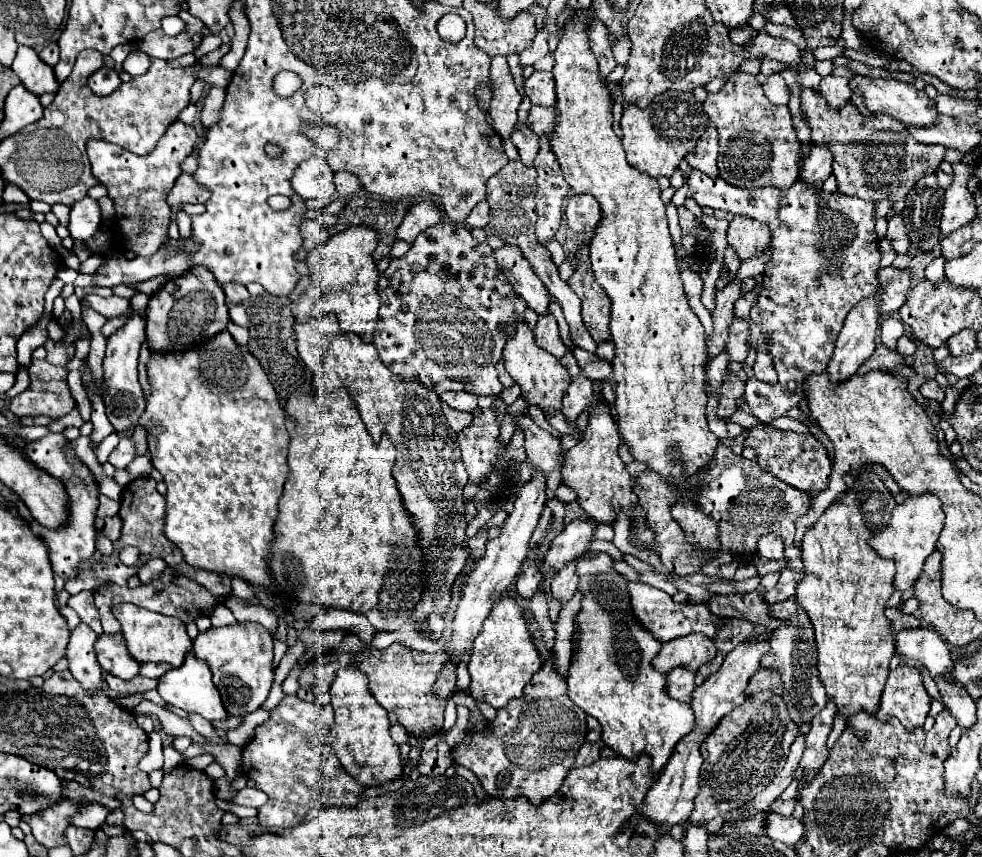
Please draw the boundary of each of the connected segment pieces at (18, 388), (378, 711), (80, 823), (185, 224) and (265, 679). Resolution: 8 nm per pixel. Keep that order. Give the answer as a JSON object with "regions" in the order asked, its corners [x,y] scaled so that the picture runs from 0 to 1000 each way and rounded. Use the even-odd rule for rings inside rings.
{"regions":[[[[21,429],[16,436],[14,450],[5,460],[7,466],[12,466],[30,452],[30,435],[27,429]]],[[[349,779],[343,784],[335,810],[337,824],[341,828],[341,842],[335,849],[335,856],[327,861],[327,866],[341,877],[349,896],[370,919],[406,910],[412,898],[412,887],[406,880],[406,870],[396,859],[396,840],[392,826],[384,821],[374,803],[374,789],[368,786],[366,779]]],[[[92,937],[84,940],[78,952],[71,954],[71,960],[74,964],[98,968],[109,961],[109,952],[111,945],[101,937]]],[[[180,247],[178,259],[182,264],[182,278],[192,280],[192,275],[195,275],[195,254],[188,247]]],[[[241,728],[229,733],[215,733],[197,749],[197,763],[211,770],[217,784],[217,796],[225,810],[233,835],[252,835],[260,831],[270,817],[278,798],[278,747],[264,728]]]]}

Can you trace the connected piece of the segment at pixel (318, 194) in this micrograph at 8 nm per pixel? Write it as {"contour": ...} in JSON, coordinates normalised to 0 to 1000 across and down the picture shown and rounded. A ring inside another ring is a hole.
{"contour":[[[315,184],[302,198],[296,208],[296,219],[307,231],[323,231],[333,233],[339,229],[339,198],[333,194],[329,184]]]}

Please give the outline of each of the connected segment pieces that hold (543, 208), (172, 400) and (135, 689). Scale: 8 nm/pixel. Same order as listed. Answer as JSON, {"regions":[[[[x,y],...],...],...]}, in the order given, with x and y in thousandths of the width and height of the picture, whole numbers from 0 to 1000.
{"regions":[[[[551,159],[551,175],[547,180],[547,226],[545,226],[545,236],[547,236],[547,259],[545,259],[545,273],[547,273],[547,282],[549,285],[557,285],[569,268],[569,259],[571,259],[571,238],[573,231],[579,224],[579,215],[573,208],[573,201],[565,201],[563,191],[563,182],[559,184],[561,173],[559,173],[559,161]]],[[[227,385],[227,387],[215,392],[213,397],[207,397],[205,401],[201,401],[188,411],[172,411],[168,415],[154,411],[154,415],[150,420],[150,443],[154,448],[154,460],[150,464],[150,476],[144,483],[142,495],[150,502],[150,518],[152,518],[156,546],[160,546],[166,553],[166,562],[170,565],[170,576],[168,576],[170,593],[168,593],[168,616],[166,616],[168,628],[174,630],[178,637],[182,637],[188,656],[199,660],[199,663],[207,663],[207,665],[223,667],[223,670],[231,670],[231,672],[243,672],[243,674],[254,677],[258,681],[278,686],[278,674],[274,670],[274,658],[272,658],[272,644],[274,644],[274,632],[278,630],[278,611],[282,604],[282,581],[286,581],[288,565],[290,565],[292,553],[294,553],[294,546],[290,541],[294,506],[290,502],[290,485],[292,483],[286,476],[284,464],[282,464],[268,427],[249,404],[243,404],[237,397],[237,392],[231,385]]],[[[107,789],[109,800],[119,807],[119,810],[144,810],[150,805],[158,805],[160,803],[160,793],[154,791],[146,791],[146,789],[137,789],[135,793],[123,793],[119,789]]]]}

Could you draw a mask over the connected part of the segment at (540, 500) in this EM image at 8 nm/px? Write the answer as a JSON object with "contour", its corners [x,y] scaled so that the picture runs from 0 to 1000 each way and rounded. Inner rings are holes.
{"contour":[[[545,548],[541,562],[533,565],[531,569],[524,567],[522,569],[526,576],[526,583],[522,588],[522,595],[518,597],[514,611],[510,614],[510,621],[506,628],[496,630],[494,635],[494,646],[488,651],[488,656],[484,658],[484,663],[478,667],[478,674],[471,684],[471,693],[469,693],[469,702],[465,707],[463,721],[461,721],[461,730],[459,730],[459,744],[453,754],[447,754],[447,758],[451,758],[455,763],[455,772],[453,779],[449,782],[449,789],[445,789],[445,798],[443,798],[443,807],[445,812],[449,812],[449,817],[457,817],[463,810],[465,803],[465,775],[469,772],[469,765],[474,761],[480,758],[482,747],[488,742],[492,723],[498,719],[502,705],[510,698],[510,693],[516,688],[516,684],[526,674],[533,653],[539,646],[539,630],[541,623],[549,609],[551,595],[555,590],[555,553],[551,548]]]}

